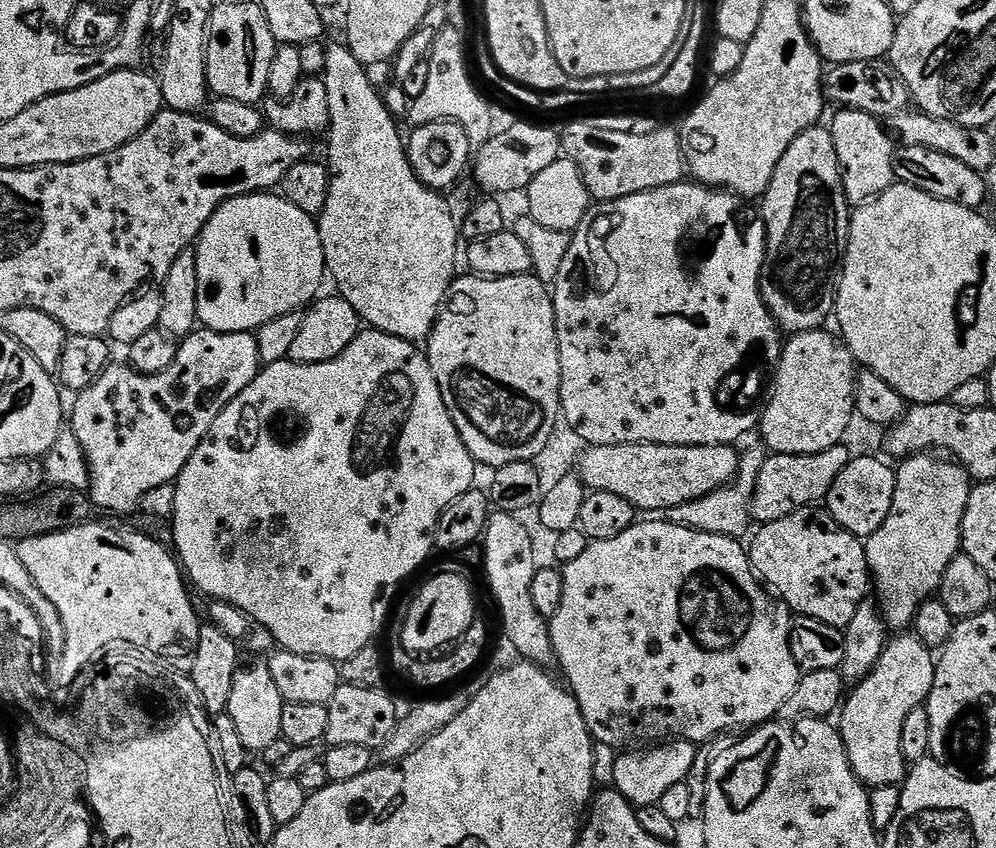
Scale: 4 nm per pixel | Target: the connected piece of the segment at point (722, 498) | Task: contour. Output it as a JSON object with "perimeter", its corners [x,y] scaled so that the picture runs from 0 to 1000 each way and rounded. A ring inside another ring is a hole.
{"perimeter":[[[766,527],[746,529],[743,533],[743,548],[735,567],[705,587],[671,600],[669,611],[675,618],[684,618],[709,630],[721,630],[722,632],[736,634],[746,633],[745,630],[750,625],[751,618],[756,617],[755,588],[757,587],[757,573],[761,568],[761,559],[765,559],[768,541],[769,533]]]}

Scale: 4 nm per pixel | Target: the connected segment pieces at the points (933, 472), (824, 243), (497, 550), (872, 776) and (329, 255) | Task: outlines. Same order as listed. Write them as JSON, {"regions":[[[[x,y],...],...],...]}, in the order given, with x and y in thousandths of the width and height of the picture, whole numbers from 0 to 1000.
{"regions":[[[[921,535],[903,544],[898,568],[898,597],[894,597],[890,616],[882,620],[878,631],[870,633],[867,649],[873,684],[878,698],[881,698],[879,702],[888,724],[888,735],[893,742],[911,742],[908,739],[911,736],[913,739],[919,732],[924,716],[943,699],[950,667],[954,667],[954,663],[958,663],[958,658],[966,651],[966,616],[977,574],[978,567],[972,555],[959,542],[947,537]]],[[[830,150],[809,153],[793,167],[793,177],[785,182],[785,191],[781,191],[777,210],[773,210],[765,239],[771,289],[763,324],[763,346],[771,369],[791,394],[826,388],[839,362],[839,341],[845,300],[851,292],[853,263],[841,177],[837,177],[837,163]]],[[[495,603],[490,610],[490,623],[486,626],[485,678],[490,678],[490,693],[498,706],[498,717],[502,721],[502,736],[506,739],[505,754],[516,759],[522,776],[529,782],[543,785],[553,784],[556,778],[554,767],[554,742],[551,732],[540,719],[536,719],[536,709],[532,705],[532,686],[540,669],[538,651],[534,647],[534,632],[524,612],[513,604]]],[[[900,748],[888,763],[886,776],[882,776],[882,785],[878,785],[878,790],[873,790],[871,798],[850,817],[841,840],[841,846],[843,844],[841,857],[843,869],[847,871],[849,889],[853,894],[853,903],[864,925],[876,932],[907,926],[908,916],[912,914],[913,902],[906,889],[906,851],[910,851],[910,846],[916,838],[931,831],[939,798],[940,778],[937,765],[931,764],[918,748]]],[[[348,51],[328,53],[327,78],[323,86],[323,93],[327,101],[327,111],[331,111],[331,144],[327,164],[329,164],[329,185],[327,192],[329,196],[329,209],[331,210],[331,224],[327,229],[327,243],[319,256],[321,265],[321,279],[323,281],[323,295],[325,296],[325,314],[331,330],[337,334],[336,343],[355,366],[361,371],[362,379],[370,388],[379,392],[387,392],[396,399],[413,401],[415,403],[429,402],[434,393],[434,386],[438,382],[438,376],[442,373],[442,366],[446,362],[446,355],[450,351],[450,343],[454,331],[460,324],[458,317],[458,291],[464,288],[464,274],[460,268],[460,259],[454,256],[454,245],[445,236],[441,225],[434,225],[426,218],[420,210],[410,189],[410,176],[408,173],[407,162],[402,162],[402,151],[399,138],[394,136],[393,130],[386,124],[386,114],[383,105],[378,105],[373,100],[373,94],[369,91],[370,81],[355,68],[355,64],[350,59]]]]}

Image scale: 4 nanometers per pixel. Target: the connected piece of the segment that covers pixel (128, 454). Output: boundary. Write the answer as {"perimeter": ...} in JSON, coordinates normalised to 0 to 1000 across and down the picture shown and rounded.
{"perimeter":[[[202,386],[191,395],[184,397],[180,402],[177,412],[177,421],[175,427],[166,439],[160,439],[154,443],[148,443],[137,438],[136,434],[128,428],[113,428],[108,435],[102,440],[100,445],[89,455],[85,462],[79,463],[75,468],[76,478],[70,481],[70,506],[77,514],[78,522],[85,535],[85,545],[88,547],[90,588],[97,600],[100,599],[104,604],[137,604],[141,597],[141,588],[145,586],[151,578],[159,578],[159,573],[167,573],[174,570],[181,563],[181,555],[187,550],[187,545],[191,545],[191,540],[195,535],[195,531],[199,531],[199,526],[203,521],[203,517],[207,517],[207,512],[211,507],[211,502],[215,502],[215,493],[219,493],[219,488],[223,488],[231,473],[239,465],[243,465],[243,460],[247,460],[247,455],[251,455],[251,450],[255,450],[255,446],[261,439],[263,430],[261,419],[259,417],[259,403],[256,395],[252,392],[212,392],[209,387]]]}

